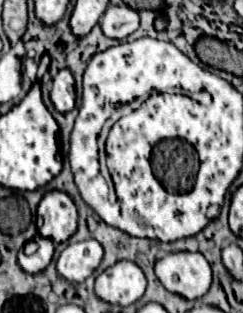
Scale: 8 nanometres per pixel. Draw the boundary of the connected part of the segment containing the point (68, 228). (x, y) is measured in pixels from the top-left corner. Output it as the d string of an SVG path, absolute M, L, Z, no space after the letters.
M62 190L46 192L38 204L38 216L42 216L44 224L40 226L40 234L44 238L58 242L66 242L76 232L76 204Z

